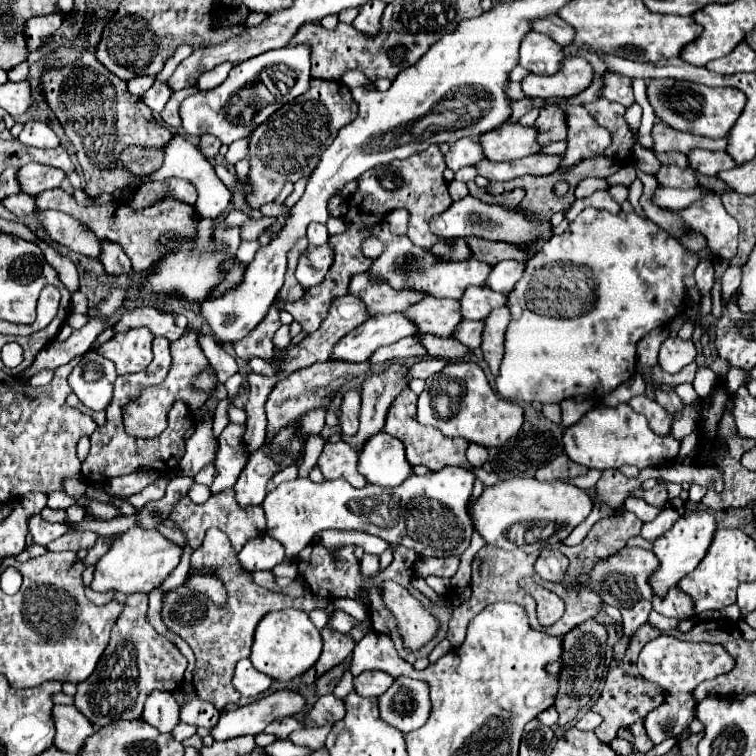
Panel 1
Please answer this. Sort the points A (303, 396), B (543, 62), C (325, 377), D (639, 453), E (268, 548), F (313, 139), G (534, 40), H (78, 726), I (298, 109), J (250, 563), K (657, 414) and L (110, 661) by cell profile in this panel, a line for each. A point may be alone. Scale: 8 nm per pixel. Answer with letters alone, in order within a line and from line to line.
A C
B G
D
E J
F I
H
K
L

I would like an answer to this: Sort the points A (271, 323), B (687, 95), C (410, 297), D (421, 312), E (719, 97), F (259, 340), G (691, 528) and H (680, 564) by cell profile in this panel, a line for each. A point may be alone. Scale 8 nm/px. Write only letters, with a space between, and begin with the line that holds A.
A F
B E
C
D
G H

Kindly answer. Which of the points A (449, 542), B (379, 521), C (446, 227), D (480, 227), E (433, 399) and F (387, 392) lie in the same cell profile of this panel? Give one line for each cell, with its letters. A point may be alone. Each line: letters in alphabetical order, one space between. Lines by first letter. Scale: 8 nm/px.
A B
C D
E
F

